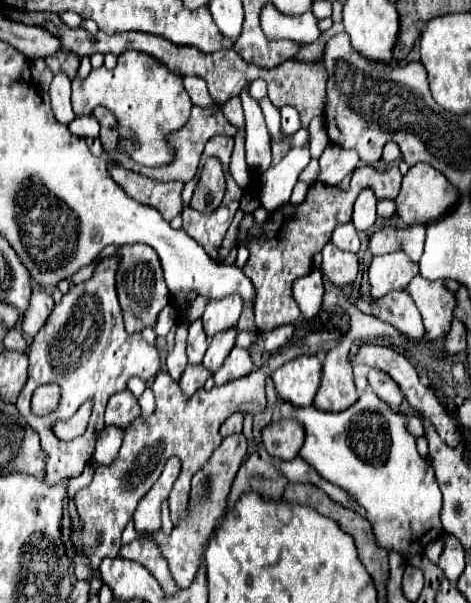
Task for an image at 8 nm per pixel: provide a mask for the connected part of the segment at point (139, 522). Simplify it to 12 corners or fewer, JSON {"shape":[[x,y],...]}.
{"shape":[[171,457],[138,503],[133,521],[139,531],[161,527],[161,501],[179,475]]}

